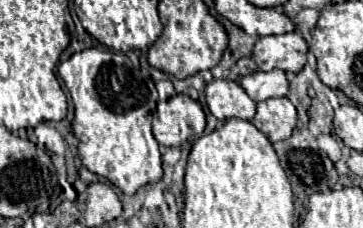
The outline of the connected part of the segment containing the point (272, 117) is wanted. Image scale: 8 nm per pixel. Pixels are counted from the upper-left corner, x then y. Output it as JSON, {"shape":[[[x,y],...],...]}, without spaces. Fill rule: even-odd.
{"shape":[[[287,97],[267,99],[257,103],[257,115],[251,121],[259,131],[263,131],[271,143],[289,139],[297,125],[295,105]]]}

